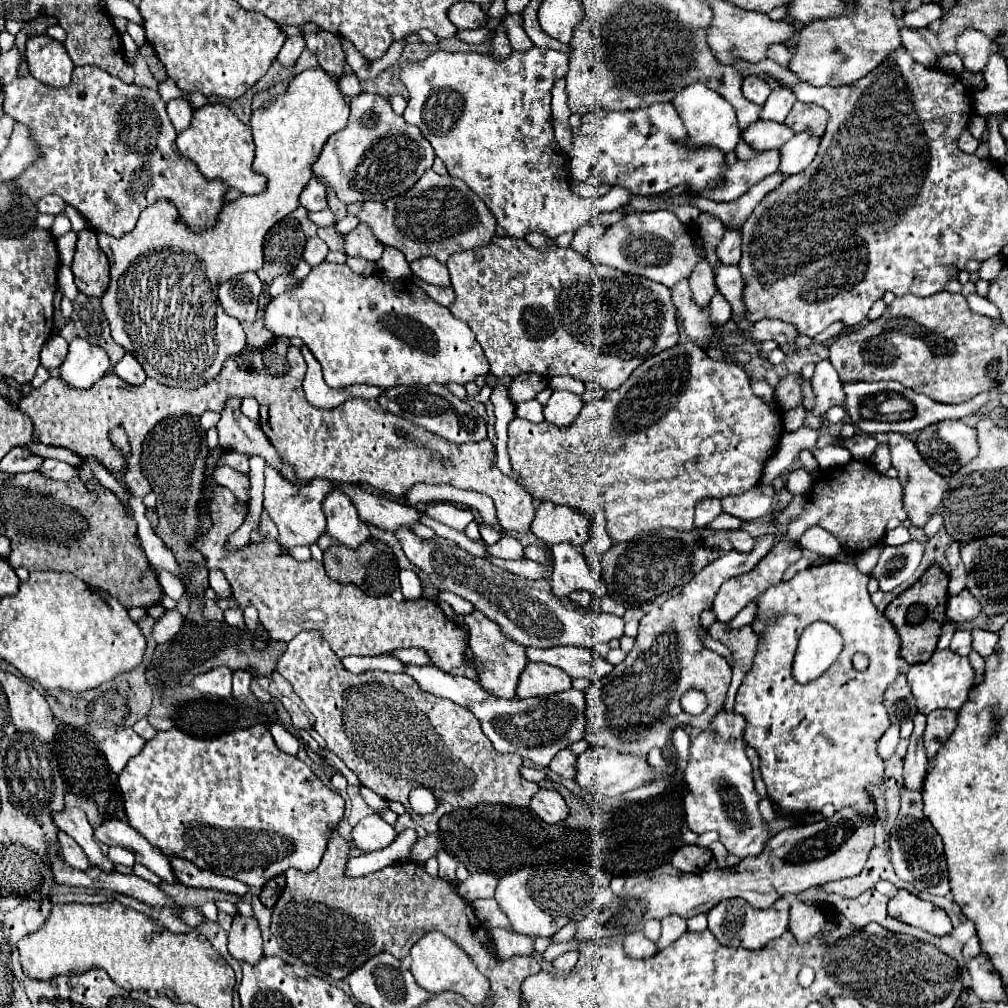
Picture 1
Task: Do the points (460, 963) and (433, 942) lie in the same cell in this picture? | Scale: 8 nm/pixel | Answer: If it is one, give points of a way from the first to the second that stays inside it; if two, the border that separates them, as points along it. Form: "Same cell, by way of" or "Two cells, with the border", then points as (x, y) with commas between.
Same cell, by way of (446, 954)

